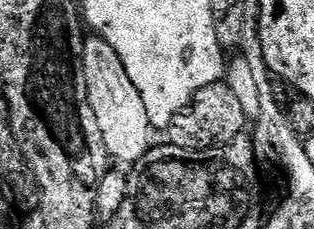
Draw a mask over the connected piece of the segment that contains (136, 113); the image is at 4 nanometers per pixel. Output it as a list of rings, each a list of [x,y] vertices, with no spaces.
[[[93,34],[85,37],[82,65],[84,82],[88,86],[88,102],[92,106],[92,114],[96,114],[107,153],[113,159],[115,156],[116,159],[123,160],[126,166],[133,166],[152,148],[150,119],[148,110],[144,110],[144,98],[140,98],[140,90],[132,86],[132,78],[128,78],[124,62],[120,62],[120,54],[116,54],[116,50],[112,50],[112,46],[104,42],[104,38]]]

